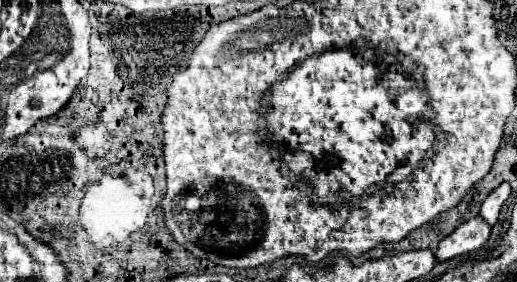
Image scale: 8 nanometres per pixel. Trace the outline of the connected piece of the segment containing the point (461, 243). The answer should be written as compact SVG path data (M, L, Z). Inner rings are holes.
M475 216L463 222L459 228L455 228L447 238L443 238L443 242L435 252L435 258L449 260L459 254L477 250L487 242L489 234L491 234L491 226L481 216Z

